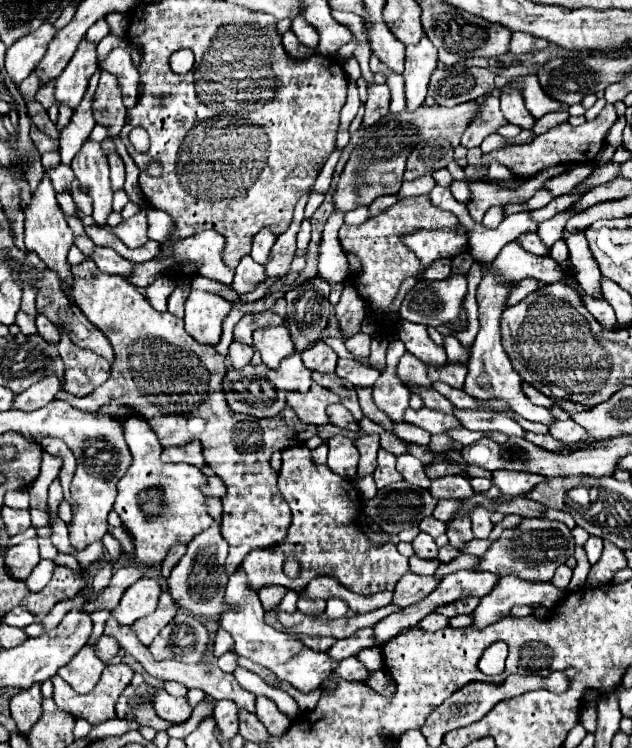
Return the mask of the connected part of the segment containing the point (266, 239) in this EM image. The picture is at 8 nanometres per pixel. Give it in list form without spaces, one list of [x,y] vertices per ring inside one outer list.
[[[262,228],[262,230],[254,236],[250,256],[252,256],[258,264],[264,264],[264,260],[268,258],[270,248],[272,248],[272,244],[274,244],[274,240],[276,240],[276,234],[274,234],[270,228]]]

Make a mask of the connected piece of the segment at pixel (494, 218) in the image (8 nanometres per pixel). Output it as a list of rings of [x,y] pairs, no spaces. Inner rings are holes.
[[[492,206],[492,208],[490,208],[486,214],[484,214],[484,220],[482,220],[482,224],[496,226],[496,224],[500,224],[500,220],[504,218],[502,214],[504,214],[504,208],[502,208],[502,206]]]

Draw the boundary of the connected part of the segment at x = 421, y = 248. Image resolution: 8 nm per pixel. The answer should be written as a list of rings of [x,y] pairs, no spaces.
[[[458,226],[452,230],[414,230],[412,234],[406,234],[402,242],[420,258],[424,266],[430,266],[438,258],[460,254],[468,240],[464,240],[464,228]]]

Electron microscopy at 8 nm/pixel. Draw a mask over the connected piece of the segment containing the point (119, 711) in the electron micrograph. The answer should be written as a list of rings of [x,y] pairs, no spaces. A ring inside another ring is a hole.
[[[148,684],[128,686],[116,702],[116,716],[124,720],[136,720],[142,726],[152,726],[156,732],[168,730],[170,722],[156,716],[152,702],[148,700],[148,692],[152,692],[152,686]]]

